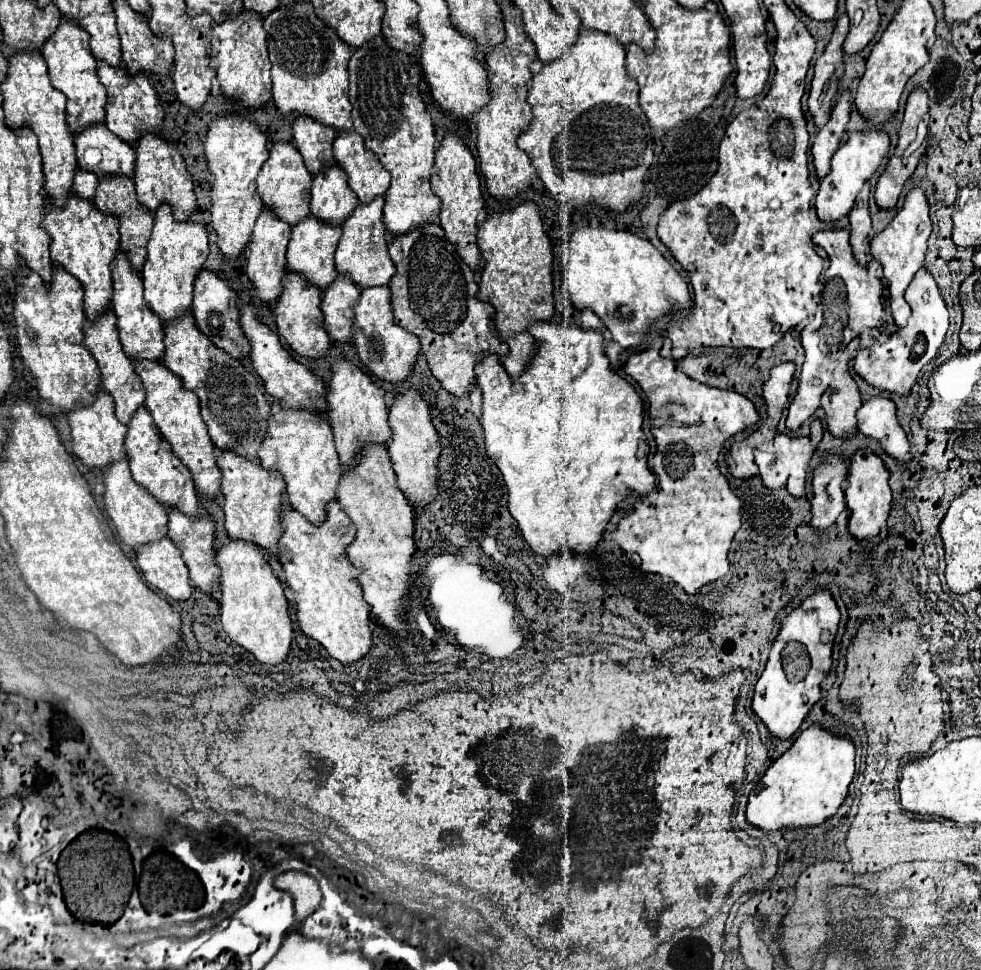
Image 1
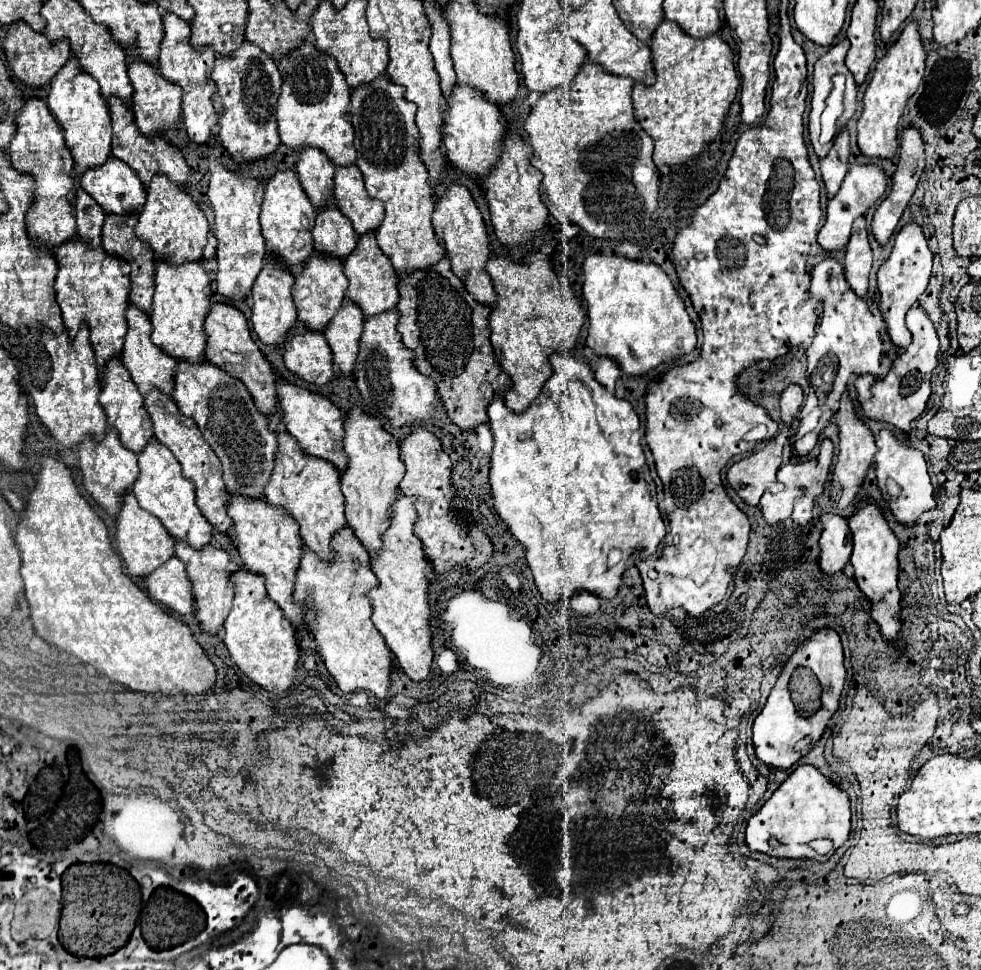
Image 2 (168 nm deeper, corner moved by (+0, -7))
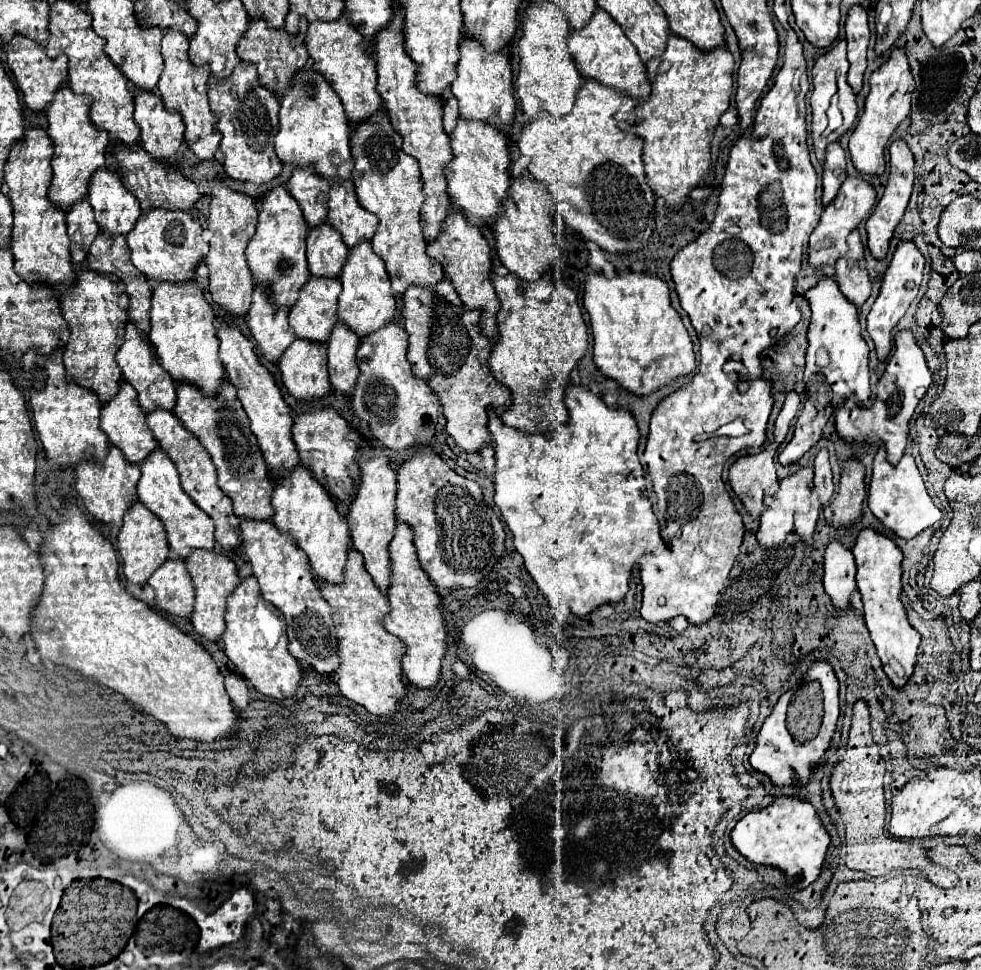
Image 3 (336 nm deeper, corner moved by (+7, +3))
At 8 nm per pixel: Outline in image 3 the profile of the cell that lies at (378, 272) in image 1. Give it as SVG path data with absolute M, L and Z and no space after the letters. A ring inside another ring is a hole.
M361 240L357 246L349 250L347 262L339 278L343 282L343 292L339 296L337 318L345 322L357 336L367 336L391 320L395 312L395 298L393 298L391 282L385 272L385 262L371 250L369 240Z

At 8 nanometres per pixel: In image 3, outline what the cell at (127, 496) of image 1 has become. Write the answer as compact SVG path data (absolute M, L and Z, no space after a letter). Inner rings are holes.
M133 502L127 514L123 516L123 524L121 524L117 540L119 540L117 550L123 560L125 578L133 584L147 582L149 576L171 556L171 548L169 548L161 520L151 510L147 510L147 506L143 506L141 502Z

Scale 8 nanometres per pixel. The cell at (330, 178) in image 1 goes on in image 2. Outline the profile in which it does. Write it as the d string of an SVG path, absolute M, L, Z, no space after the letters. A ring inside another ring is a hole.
M334 200L318 210L316 226L312 230L314 236L314 250L344 260L356 246L356 234L350 220L336 208Z

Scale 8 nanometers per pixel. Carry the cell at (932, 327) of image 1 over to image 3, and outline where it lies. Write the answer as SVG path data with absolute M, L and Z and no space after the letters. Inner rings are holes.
M899 330L895 336L895 350L887 362L883 376L875 386L875 398L871 404L857 404L855 398L847 398L843 408L837 412L837 432L849 442L881 442L887 450L887 460L897 464L905 452L909 418L913 416L919 400L933 384L931 370L927 368L925 354L911 330Z

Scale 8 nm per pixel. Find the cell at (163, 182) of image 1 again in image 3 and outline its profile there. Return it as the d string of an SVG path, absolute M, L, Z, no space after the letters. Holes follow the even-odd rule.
M151 208L139 216L133 230L127 234L131 248L131 262L137 270L143 270L147 278L183 282L195 278L195 268L209 252L209 244L203 242L203 226L189 210L161 210Z

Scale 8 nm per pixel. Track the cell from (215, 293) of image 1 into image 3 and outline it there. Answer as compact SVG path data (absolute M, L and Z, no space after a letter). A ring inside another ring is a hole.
M217 318L217 322L221 324L215 332L219 338L219 360L225 368L229 382L237 388L237 398L241 400L241 404L249 416L251 430L257 436L259 448L265 456L271 476L279 476L285 470L291 470L299 462L299 454L297 454L293 438L291 438L291 426L293 426L291 408L283 400L283 394L277 388L273 374L259 362L259 358L255 354L255 346L241 334L241 330L235 324L227 324L223 318Z

